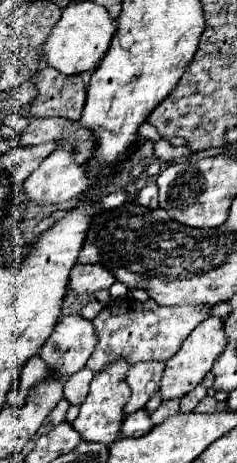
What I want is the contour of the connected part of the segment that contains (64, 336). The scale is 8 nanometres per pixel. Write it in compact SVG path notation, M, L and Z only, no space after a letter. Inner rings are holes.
M81 315L63 317L45 345L41 347L41 359L47 367L55 369L63 377L69 377L85 367L87 359L95 351L97 333L91 321Z

